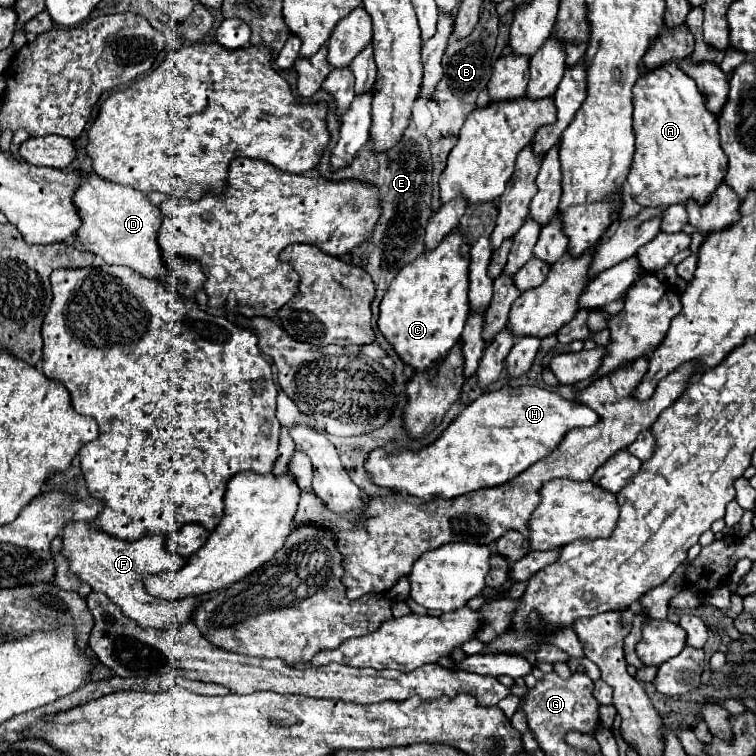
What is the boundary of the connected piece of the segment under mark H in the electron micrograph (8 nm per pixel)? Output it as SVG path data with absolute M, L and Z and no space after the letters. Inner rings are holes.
M505 385L499 391L483 393L479 399L469 403L455 419L453 423L439 435L437 441L429 443L421 451L411 451L401 447L399 443L387 443L385 447L373 449L369 457L365 459L365 471L371 479L371 483L379 487L387 487L395 493L407 493L413 497L419 497L421 501L433 501L433 499L453 499L477 489L495 487L511 481L521 471L531 467L535 461L549 455L565 437L567 431L575 427L591 427L597 423L597 413L591 411L585 405L567 401L553 391L541 389L541 387L509 387Z

